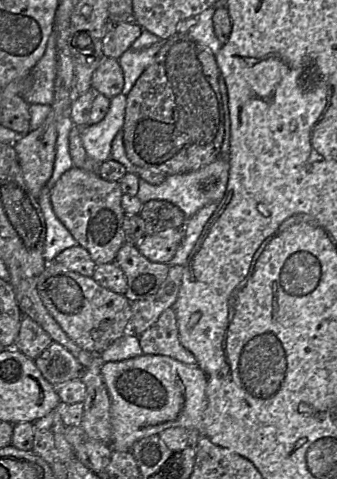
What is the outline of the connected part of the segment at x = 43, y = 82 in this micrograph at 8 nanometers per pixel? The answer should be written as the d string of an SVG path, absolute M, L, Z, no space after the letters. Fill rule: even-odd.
M52 31L44 55L31 70L34 82L23 96L28 104L50 105L54 101L55 79L57 75L56 34Z

